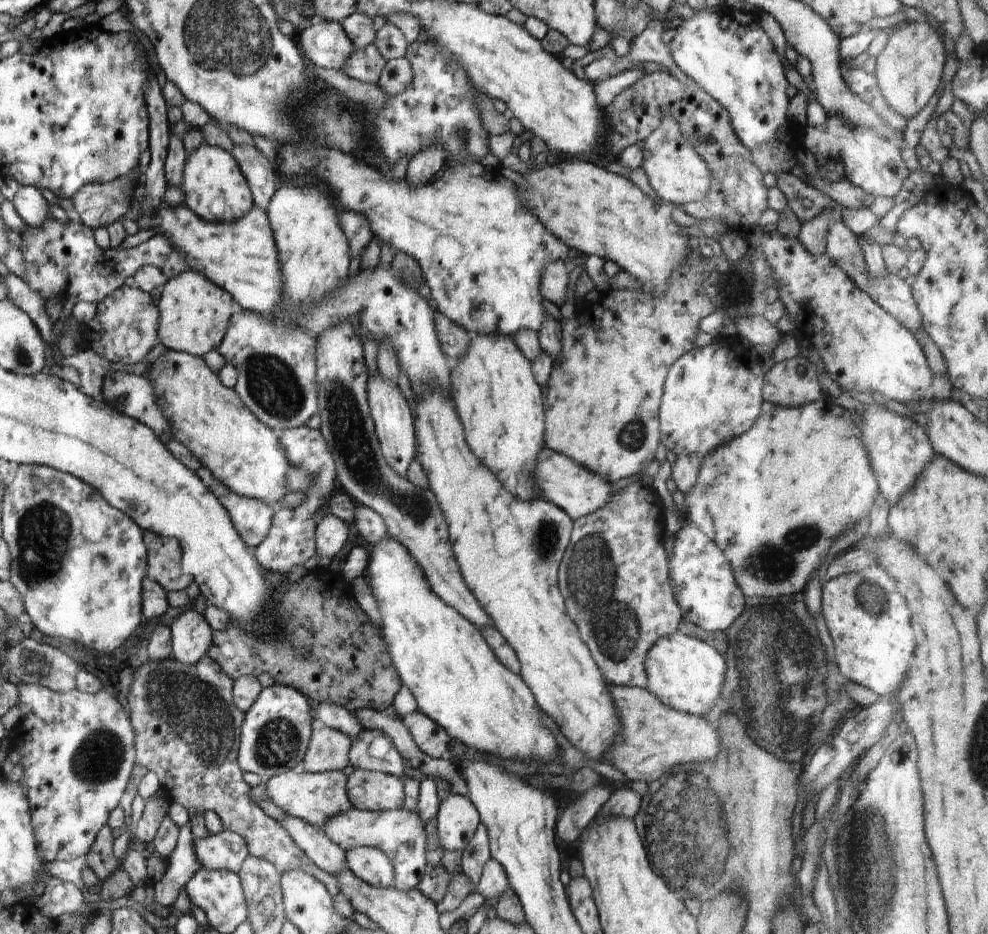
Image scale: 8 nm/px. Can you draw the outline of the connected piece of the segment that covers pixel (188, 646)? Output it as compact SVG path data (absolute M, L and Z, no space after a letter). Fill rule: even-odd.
M185 610L177 616L171 628L173 657L185 666L198 664L212 646L212 629L204 615Z

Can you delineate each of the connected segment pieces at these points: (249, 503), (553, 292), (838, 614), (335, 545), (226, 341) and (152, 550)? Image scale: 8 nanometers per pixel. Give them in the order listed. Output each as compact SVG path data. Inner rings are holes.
M204 466L195 470L195 473L206 488L217 496L226 512L229 512L228 516L236 532L247 547L254 550L267 537L275 506L260 499L236 494L212 476L212 473Z
M558 259L549 263L545 264L545 267L543 268L542 274L541 274L541 295L544 299L548 299L550 302L553 302L554 304L560 304L561 302L564 304L568 299L566 296L566 288L568 286L568 272L566 271L566 268L564 266L565 260Z
M864 567L858 572L825 581L821 587L821 607L821 614L825 618L834 645L835 662L839 671L848 680L876 692L880 698L887 698L889 694L896 693L894 690L900 688L916 648L910 626L910 612L902 594L896 592L896 582L882 568Z
M332 513L324 515L315 528L316 555L334 558L348 540L350 526Z
M235 308L218 352L237 370L234 390L246 408L277 432L306 424L318 412L315 340L248 309Z
M146 531L147 570L146 576L154 582L157 582L166 592L184 591L192 582L193 576L186 575L181 569L182 549L180 543L175 538L156 536L154 532Z

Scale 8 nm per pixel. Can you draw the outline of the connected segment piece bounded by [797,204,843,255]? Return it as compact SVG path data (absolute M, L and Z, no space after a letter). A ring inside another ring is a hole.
M838 204L824 207L811 220L802 221L797 239L813 255L821 255L827 250L827 232L835 222L842 221L843 207Z

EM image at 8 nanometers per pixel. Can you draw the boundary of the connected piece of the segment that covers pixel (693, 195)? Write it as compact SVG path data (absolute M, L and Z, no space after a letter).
M670 112L658 118L655 130L644 142L643 154L642 170L646 173L654 192L667 204L685 205L705 198L711 185L711 172L704 158L694 148L694 144L690 144L690 140L682 136L682 128Z

